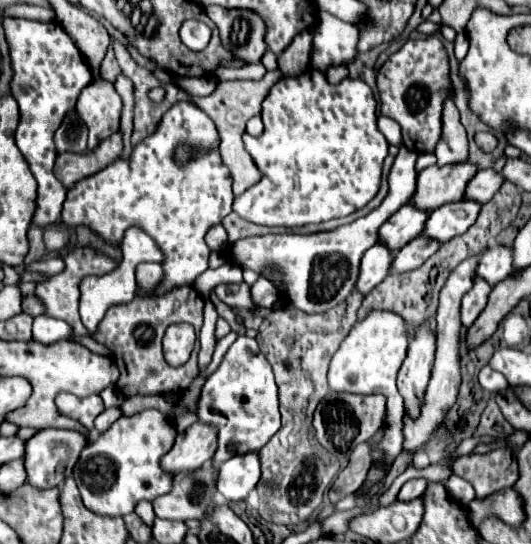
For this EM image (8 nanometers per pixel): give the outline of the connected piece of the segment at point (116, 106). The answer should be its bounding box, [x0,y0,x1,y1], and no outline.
[75,80,123,152]

